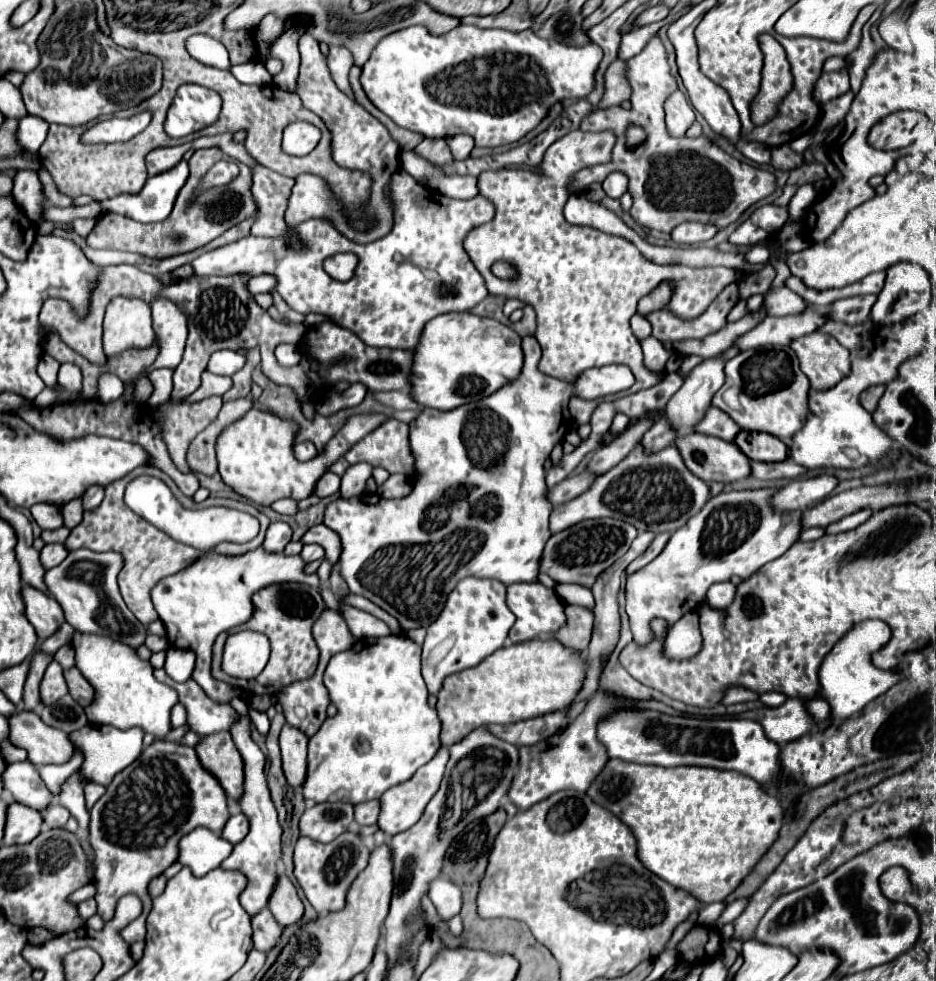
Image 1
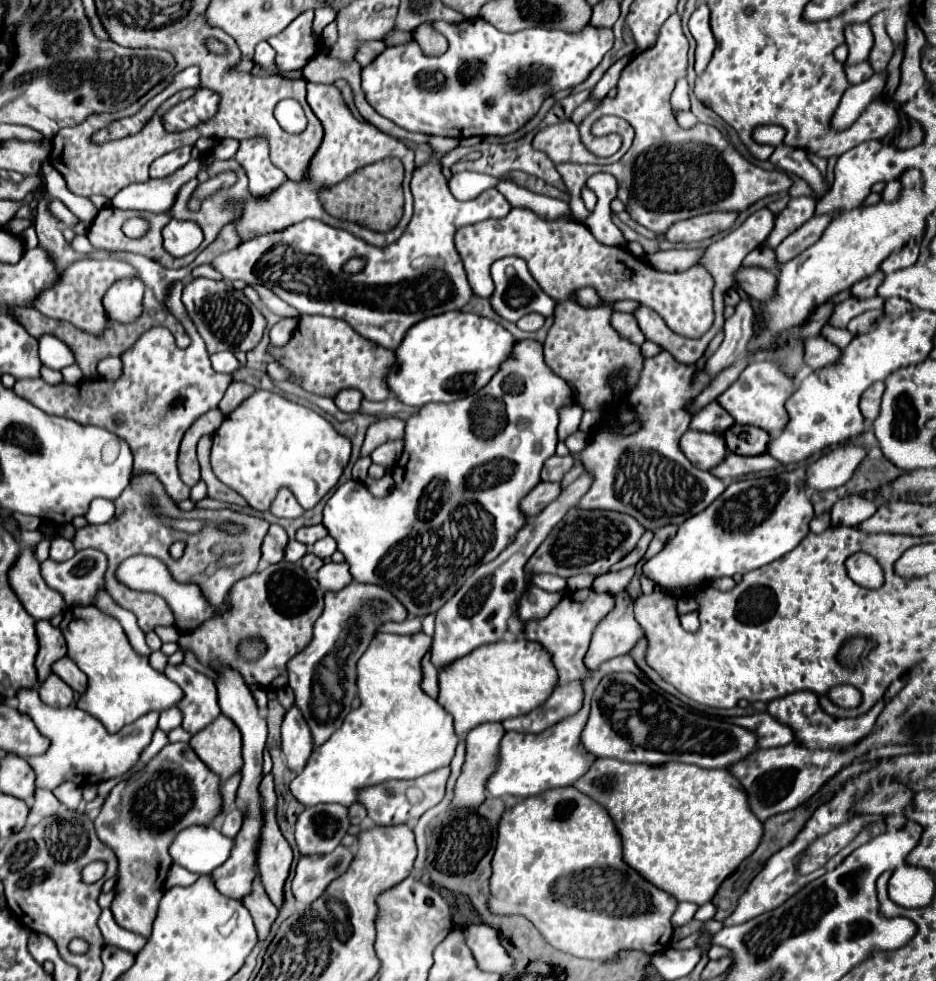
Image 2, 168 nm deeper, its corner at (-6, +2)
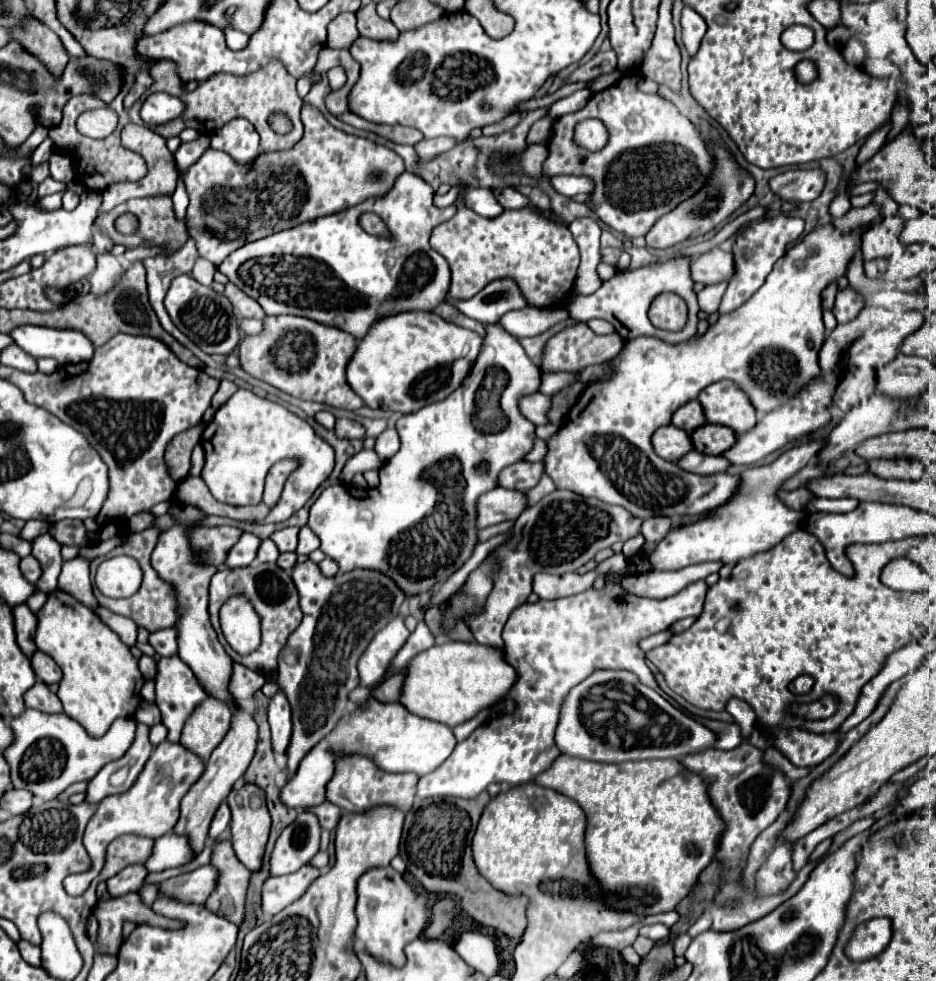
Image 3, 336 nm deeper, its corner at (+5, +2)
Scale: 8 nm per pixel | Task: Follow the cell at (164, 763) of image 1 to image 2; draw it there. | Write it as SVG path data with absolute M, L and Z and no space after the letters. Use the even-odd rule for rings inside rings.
M178 742L178 744L164 746L164 750L160 750L160 754L152 758L152 762L148 762L144 770L134 774L130 780L120 782L108 794L98 818L94 820L94 826L96 826L96 834L102 840L102 844L110 846L118 856L118 878L120 880L116 886L116 898L110 906L118 926L148 938L148 934L152 932L152 922L158 912L158 902L164 894L164 880L172 866L168 846L172 844L172 838L180 830L194 826L194 824L214 822L216 814L220 812L220 792L218 790L220 790L220 778L216 778L216 774L212 774L212 770L208 770L208 766L200 762L196 752L188 744Z

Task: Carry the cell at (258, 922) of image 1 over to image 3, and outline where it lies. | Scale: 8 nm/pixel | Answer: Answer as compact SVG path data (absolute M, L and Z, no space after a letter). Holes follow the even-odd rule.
M219 838L215 842L211 864L219 868L221 880L215 892L205 902L205 906L239 926L245 920L245 902L247 902L251 872L233 854L229 838Z

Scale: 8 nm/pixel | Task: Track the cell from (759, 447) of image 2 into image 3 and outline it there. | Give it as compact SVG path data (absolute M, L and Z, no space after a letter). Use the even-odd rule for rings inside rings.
M705 424L697 428L691 438L693 438L695 450L703 454L715 454L715 456L725 454L737 442L737 436L733 434L733 430L717 424Z

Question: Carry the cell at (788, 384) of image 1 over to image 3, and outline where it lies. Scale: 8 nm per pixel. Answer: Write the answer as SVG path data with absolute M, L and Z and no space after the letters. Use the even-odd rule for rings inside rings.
M715 382L701 390L697 400L703 406L707 422L727 426L735 430L735 434L745 434L757 424L757 412L749 396L735 382Z

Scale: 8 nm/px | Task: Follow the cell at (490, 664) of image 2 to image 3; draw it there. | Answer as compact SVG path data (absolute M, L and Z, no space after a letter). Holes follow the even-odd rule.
M451 640L447 644L435 644L411 660L399 700L409 712L453 728L509 696L513 682L517 682L517 672L505 662L503 650L479 646L477 642Z

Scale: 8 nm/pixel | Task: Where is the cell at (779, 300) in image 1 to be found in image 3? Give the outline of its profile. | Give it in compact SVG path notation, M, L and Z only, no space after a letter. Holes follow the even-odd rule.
M713 248L713 250L697 256L691 266L693 280L703 282L703 284L729 282L729 276L733 276L733 270L735 270L733 254L723 252L721 248Z

